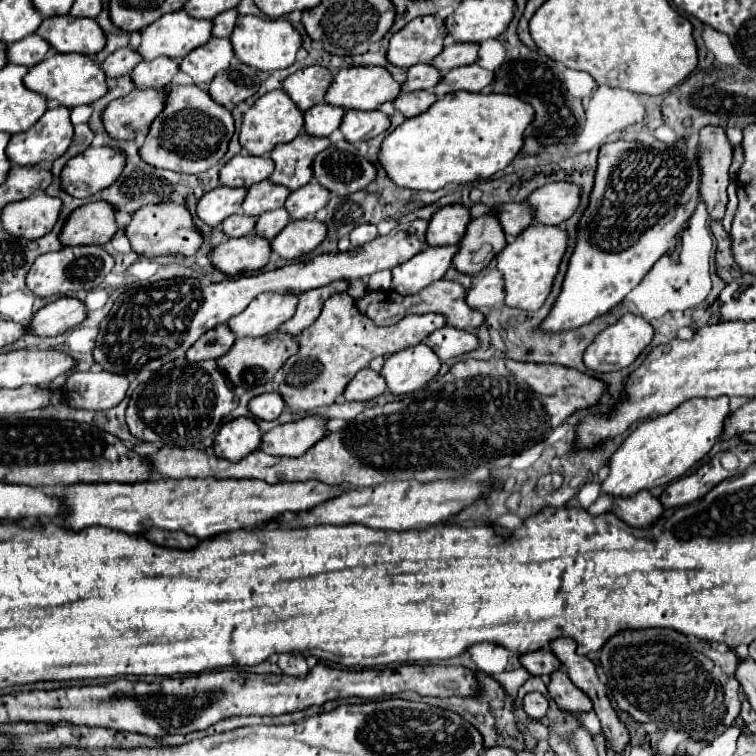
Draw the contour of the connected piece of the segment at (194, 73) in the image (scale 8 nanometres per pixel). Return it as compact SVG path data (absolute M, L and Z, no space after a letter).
M210 39L204 47L198 47L196 51L190 51L180 61L180 71L192 77L196 85L210 83L216 73L228 69L232 55L232 45L228 39Z

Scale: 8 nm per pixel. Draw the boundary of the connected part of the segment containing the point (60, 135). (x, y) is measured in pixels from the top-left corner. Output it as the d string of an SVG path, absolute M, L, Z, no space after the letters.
M56 107L46 111L32 131L12 135L6 155L14 165L46 165L56 161L68 149L72 137L70 111L66 107Z

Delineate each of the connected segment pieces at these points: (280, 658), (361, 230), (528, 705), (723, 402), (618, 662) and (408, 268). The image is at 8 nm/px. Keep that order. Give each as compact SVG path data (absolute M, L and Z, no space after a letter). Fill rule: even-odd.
M278 653L276 655L276 665L282 669L286 675L294 677L304 677L308 673L306 659L302 655L292 655L292 653Z
M358 225L352 233L350 233L350 243L352 247L356 247L358 243L368 243L376 237L376 227L374 225Z
M532 691L522 699L522 707L530 719L542 719L547 713L549 702L542 693Z
M690 399L688 403L682 403L676 407L676 411L670 411L668 415L660 415L656 419L642 421L620 445L620 449L608 459L608 477L600 483L600 491L612 497L632 497L642 489L652 489L658 485L666 485L678 477L682 477L694 463L698 463L718 441L718 437L724 431L724 419L728 417L730 407L728 399Z
M626 629L612 635L600 649L600 665L612 687L616 705L632 715L638 723L654 723L660 731L684 731L694 741L712 741L722 735L740 715L738 689L734 675L738 657L734 653L714 653L708 643L692 643L674 629Z
M428 247L414 255L410 261L396 265L392 269L392 289L400 295L414 295L430 283L444 277L446 269L452 265L452 257L458 247Z

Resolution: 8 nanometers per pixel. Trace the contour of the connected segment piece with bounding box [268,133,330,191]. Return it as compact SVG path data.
M300 133L290 143L278 145L270 159L274 161L274 171L268 181L284 185L290 191L296 191L312 181L312 159L330 145L328 139L312 139L310 135Z

